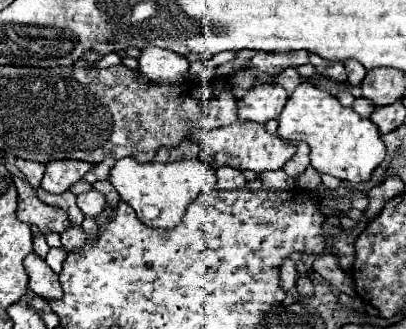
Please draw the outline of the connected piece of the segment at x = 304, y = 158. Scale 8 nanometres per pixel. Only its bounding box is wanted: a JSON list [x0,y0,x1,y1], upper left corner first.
[282,142,310,178]

